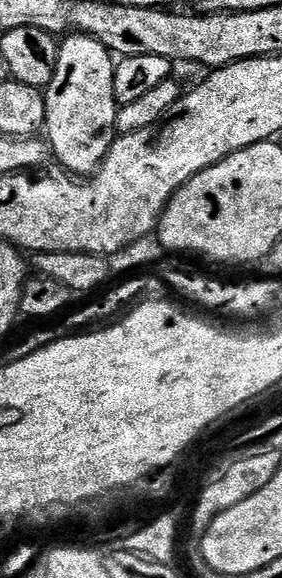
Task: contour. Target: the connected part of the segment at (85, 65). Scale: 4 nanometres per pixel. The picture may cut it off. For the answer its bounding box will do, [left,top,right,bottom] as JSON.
[44,34,119,178]

